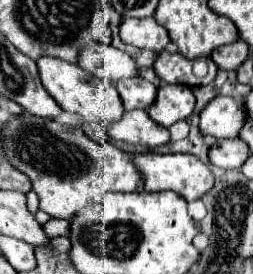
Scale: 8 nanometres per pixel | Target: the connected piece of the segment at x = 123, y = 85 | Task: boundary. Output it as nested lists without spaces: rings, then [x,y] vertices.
[[[130,77],[130,79],[120,79],[114,83],[118,95],[124,101],[124,109],[146,109],[154,97],[156,97],[156,87],[150,81],[144,81],[142,77]]]

